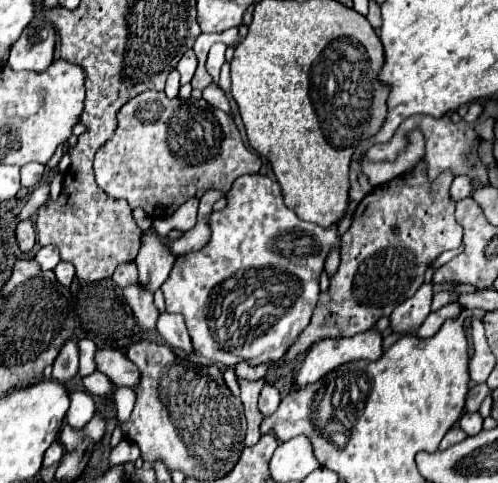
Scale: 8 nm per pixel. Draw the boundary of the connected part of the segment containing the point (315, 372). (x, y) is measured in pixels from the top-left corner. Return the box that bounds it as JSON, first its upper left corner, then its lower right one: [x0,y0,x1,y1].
[295,330,383,386]

